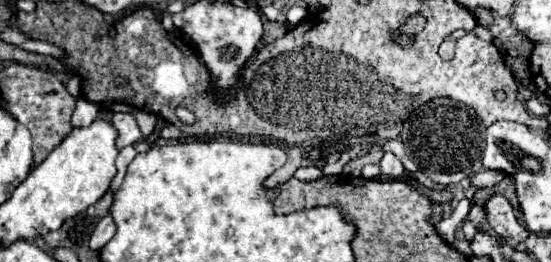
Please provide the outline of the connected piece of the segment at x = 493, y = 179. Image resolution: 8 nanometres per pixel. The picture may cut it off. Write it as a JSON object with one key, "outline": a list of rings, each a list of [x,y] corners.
{"outline":[[[480,171],[472,177],[472,185],[478,189],[484,189],[484,187],[498,185],[502,179],[504,179],[504,173],[500,173],[500,171]]]}

